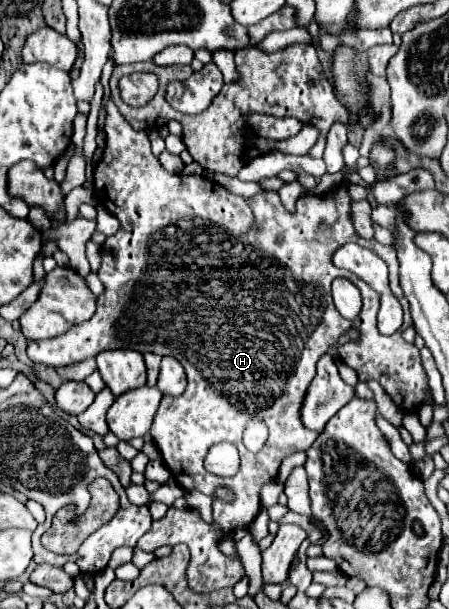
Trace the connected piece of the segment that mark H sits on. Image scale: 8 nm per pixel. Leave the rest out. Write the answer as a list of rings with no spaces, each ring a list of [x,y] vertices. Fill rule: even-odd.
[[[110,97],[106,99],[104,131],[106,149],[94,169],[94,191],[106,211],[120,221],[120,229],[102,245],[102,263],[98,277],[104,285],[104,293],[98,297],[98,311],[90,321],[76,325],[74,329],[68,329],[58,337],[30,341],[28,357],[34,363],[62,367],[78,363],[86,357],[96,357],[98,353],[108,349],[130,347],[134,351],[152,351],[162,357],[176,357],[178,363],[186,369],[186,391],[182,393],[182,397],[162,397],[162,403],[150,427],[150,435],[162,455],[162,461],[172,471],[180,487],[184,487],[186,491],[196,489],[206,495],[214,495],[214,489],[226,487],[232,489],[234,501],[214,503],[214,523],[204,523],[194,509],[182,511],[170,507],[165,517],[154,521],[150,531],[138,539],[138,547],[144,551],[154,551],[156,547],[166,543],[186,543],[192,555],[186,571],[190,589],[194,593],[212,593],[222,587],[234,587],[246,575],[244,565],[238,557],[228,557],[218,549],[218,537],[228,535],[230,531],[236,531],[240,527],[248,527],[260,511],[260,489],[264,483],[278,477],[282,459],[296,451],[306,451],[318,437],[318,433],[302,425],[300,407],[306,389],[314,379],[318,359],[328,353],[328,349],[346,329],[358,327],[362,331],[362,337],[358,343],[338,345],[336,353],[340,360],[348,363],[358,373],[360,381],[378,381],[380,387],[396,403],[396,407],[404,407],[404,413],[416,413],[426,401],[432,401],[432,391],[428,387],[428,377],[422,367],[418,347],[402,339],[402,331],[412,325],[412,317],[406,305],[406,297],[402,297],[402,289],[398,285],[398,257],[394,253],[394,247],[384,247],[376,239],[366,241],[358,237],[352,225],[352,199],[346,185],[338,185],[338,189],[332,189],[320,197],[300,197],[296,201],[295,213],[290,213],[282,205],[276,191],[264,191],[250,199],[244,199],[200,175],[168,173],[150,151],[147,133],[132,129]],[[344,243],[358,243],[362,247],[368,247],[386,261],[390,269],[390,289],[404,309],[404,325],[394,335],[386,337],[378,333],[376,315],[380,309],[380,295],[356,275],[334,267],[332,253]],[[336,277],[350,279],[362,293],[364,305],[354,321],[344,319],[334,307],[330,285]],[[250,419],[262,419],[270,429],[270,437],[258,453],[250,453],[242,445],[242,431]],[[220,441],[230,441],[240,447],[242,463],[240,471],[234,477],[216,477],[202,465],[208,449]]]

